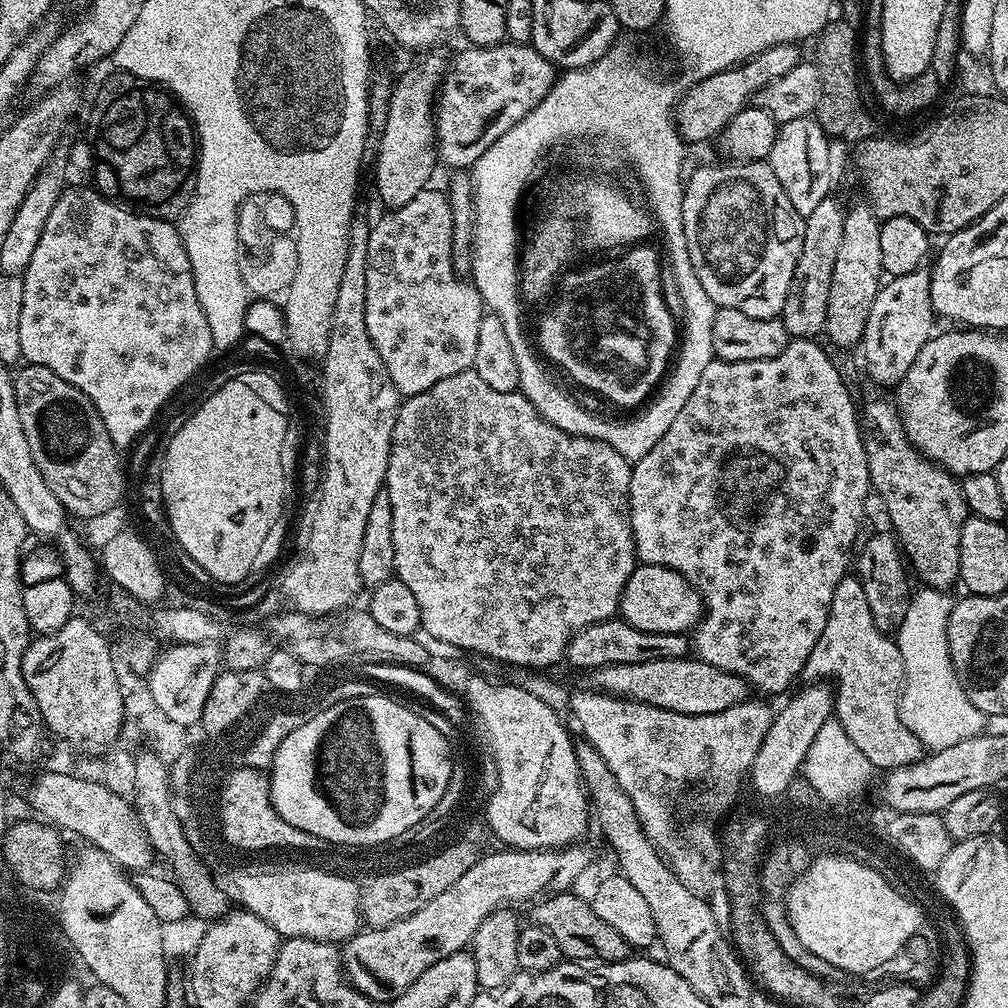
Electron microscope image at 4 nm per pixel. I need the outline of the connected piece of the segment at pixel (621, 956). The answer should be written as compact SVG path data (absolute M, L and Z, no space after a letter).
M575 891L557 892L549 895L549 900L541 899L536 909L532 912L533 925L550 930L554 942L558 942L561 957L572 962L599 962L601 964L617 964L629 959L630 949L622 934L614 930L598 914L594 914L591 903L580 896L575 896Z

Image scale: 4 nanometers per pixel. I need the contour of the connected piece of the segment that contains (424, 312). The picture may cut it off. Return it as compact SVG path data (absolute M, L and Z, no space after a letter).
M429 186L423 192L414 194L414 198L406 202L406 206L385 211L383 213L385 216L370 227L370 246L366 254L366 330L370 334L370 342L374 342L374 350L378 350L390 374L390 382L394 382L394 386L404 398L422 394L430 390L434 382L442 382L442 378L450 378L452 374L467 372L473 367L474 354L478 345L479 323L486 315L484 300L480 297L475 284L461 278L456 271L456 261L452 258L452 207L448 204L447 195L443 191L435 192L434 188Z

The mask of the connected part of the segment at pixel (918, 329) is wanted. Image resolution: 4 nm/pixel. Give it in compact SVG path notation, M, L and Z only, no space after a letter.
M923 264L910 274L887 279L875 295L866 320L860 350L865 353L866 368L876 381L893 385L899 379L899 373L905 372L914 364L922 346L932 339L936 315L929 292L931 281L931 267Z

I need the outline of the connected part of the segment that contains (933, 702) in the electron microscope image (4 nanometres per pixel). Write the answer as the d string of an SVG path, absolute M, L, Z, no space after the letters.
M920 586L917 589L916 593L914 591L911 593L910 599L907 601L905 616L902 618L899 629L894 636L902 654L902 662L904 663L904 679L900 693L900 717L904 725L911 730L912 735L918 737L923 742L925 749L935 750L937 748L945 748L946 746L958 746L958 742L962 742L971 736L981 735L985 731L984 723L986 723L986 717L982 710L978 710L978 706L974 706L974 702L970 702L970 698L966 698L966 690L962 690L962 682L958 682L958 674L954 674L954 666L952 665L950 650L948 649L948 615L952 613L953 597L948 597L949 593L947 591L938 588Z

